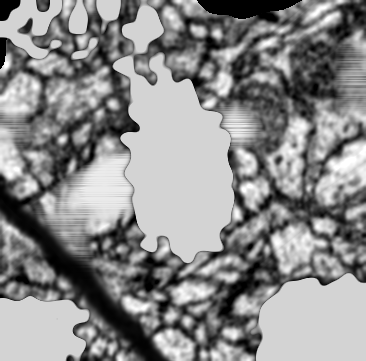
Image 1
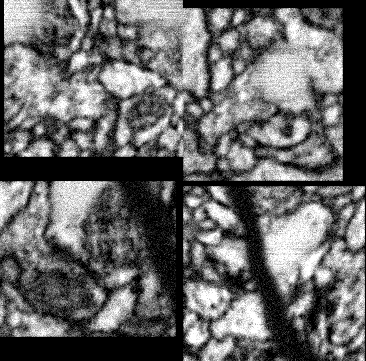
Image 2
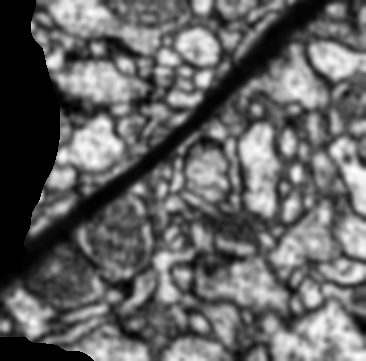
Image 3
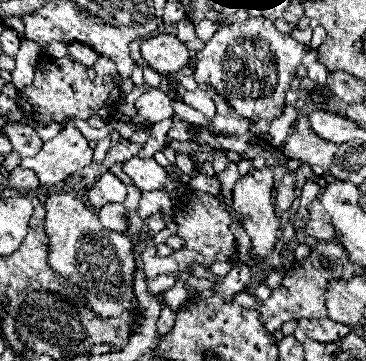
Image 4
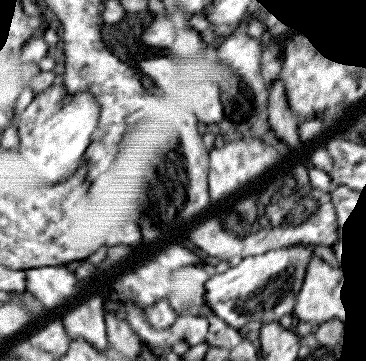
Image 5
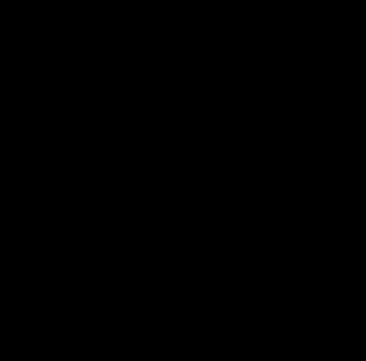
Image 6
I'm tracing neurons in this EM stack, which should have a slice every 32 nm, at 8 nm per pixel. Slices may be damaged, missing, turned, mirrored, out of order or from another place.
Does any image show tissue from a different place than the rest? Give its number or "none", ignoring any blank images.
5

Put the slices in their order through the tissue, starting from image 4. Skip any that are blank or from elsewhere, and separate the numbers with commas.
4, 1, 3, 2

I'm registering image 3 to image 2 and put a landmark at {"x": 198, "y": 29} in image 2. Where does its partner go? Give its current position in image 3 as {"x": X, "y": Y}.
{"x": 268, "y": 156}

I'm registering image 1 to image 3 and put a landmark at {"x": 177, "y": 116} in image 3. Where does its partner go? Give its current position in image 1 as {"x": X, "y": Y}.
{"x": 219, "y": 269}

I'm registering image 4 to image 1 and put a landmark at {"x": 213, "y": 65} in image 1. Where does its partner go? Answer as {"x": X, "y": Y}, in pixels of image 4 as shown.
{"x": 161, "y": 326}

